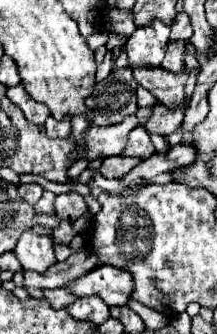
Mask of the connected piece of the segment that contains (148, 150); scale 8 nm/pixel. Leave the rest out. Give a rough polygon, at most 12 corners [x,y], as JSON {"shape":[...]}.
{"shape":[[146,129],[130,133],[124,157],[148,159],[156,153]]}

